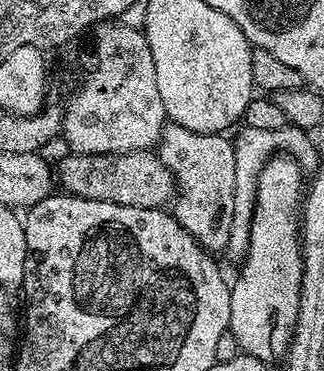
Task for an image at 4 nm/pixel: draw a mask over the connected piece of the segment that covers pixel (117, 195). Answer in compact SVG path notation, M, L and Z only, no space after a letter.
M149 149L104 155L72 151L56 165L56 177L59 186L63 186L63 190L71 196L96 199L104 203L120 203L124 207L161 209L169 206L176 196L172 171L164 167L157 152Z

